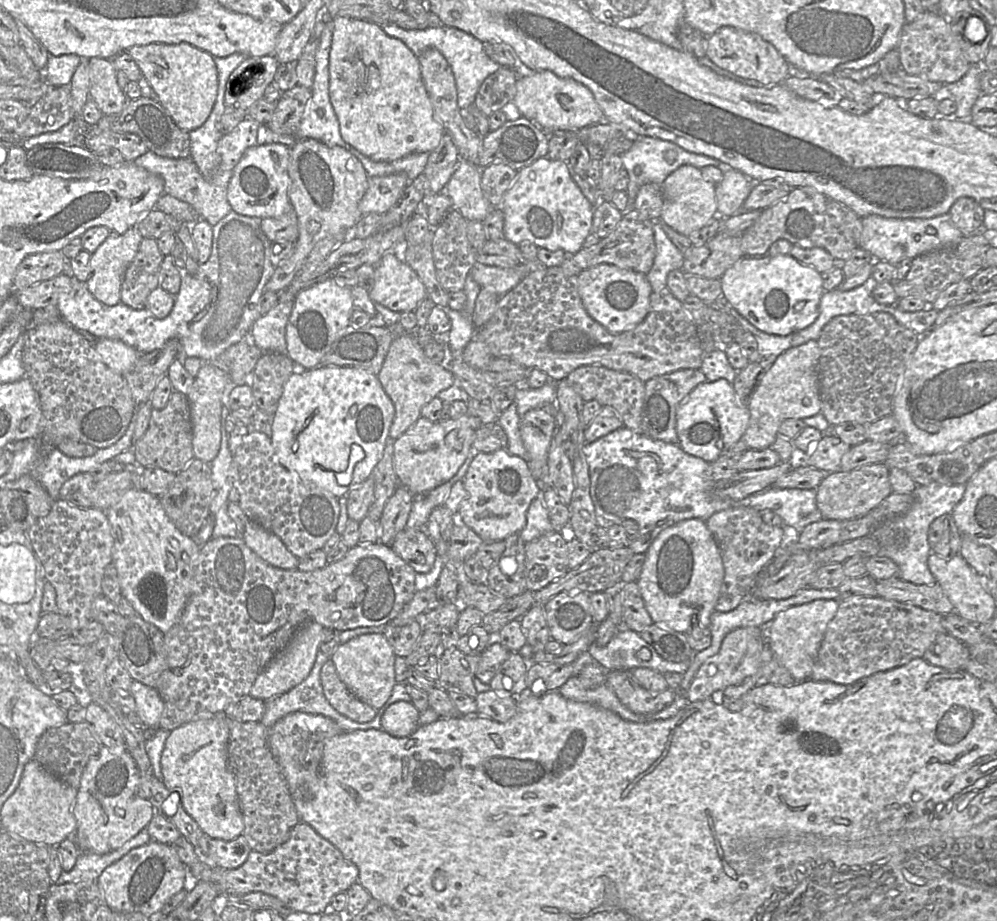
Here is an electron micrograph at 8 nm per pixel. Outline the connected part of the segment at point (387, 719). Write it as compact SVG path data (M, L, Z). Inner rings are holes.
M396 701L385 710L382 729L394 737L411 735L419 726L420 712L412 701Z

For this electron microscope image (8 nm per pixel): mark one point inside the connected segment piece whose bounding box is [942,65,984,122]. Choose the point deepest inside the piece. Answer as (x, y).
(965, 92)

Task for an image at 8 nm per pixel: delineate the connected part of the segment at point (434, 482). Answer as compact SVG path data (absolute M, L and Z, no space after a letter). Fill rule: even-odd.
M468 413L458 419L432 422L422 416L399 438L394 441L393 465L399 483L407 488L412 495L423 495L448 482L455 476L466 460L476 430L470 426Z

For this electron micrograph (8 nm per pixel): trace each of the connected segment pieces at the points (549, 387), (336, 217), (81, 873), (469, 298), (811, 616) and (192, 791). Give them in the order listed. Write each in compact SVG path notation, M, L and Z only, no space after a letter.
M547 377L546 383L539 388L528 388L525 384L520 385L515 391L514 403L520 419L531 409L541 409L545 405L555 406L557 397L558 380Z
M308 138L290 148L288 173L291 179L289 200L298 217L299 237L294 252L283 260L265 285L265 291L280 293L287 289L315 245L340 232L352 232L362 217L359 203L369 184L369 177L361 162L340 146L327 146Z
M142 829L137 835L120 848L106 854L81 853L76 864L70 871L63 871L56 884L77 883L80 881L97 881L105 868L121 859L134 848L141 847L151 841L147 829Z
M469 272L463 290L466 295L464 308L459 311L451 310L449 306L446 309L441 308L451 322L447 343L444 342L443 362L440 363L443 366L453 359L462 359L465 346L474 339L476 329L473 324L473 312L480 289Z
M836 599L814 600L781 611L767 626L768 646L795 681L810 680L827 626L835 617L838 607L839 601Z
M224 716L188 722L169 733L160 760L165 787L179 794L184 810L206 835L224 841L234 840L244 831L235 778L228 764L228 739Z

